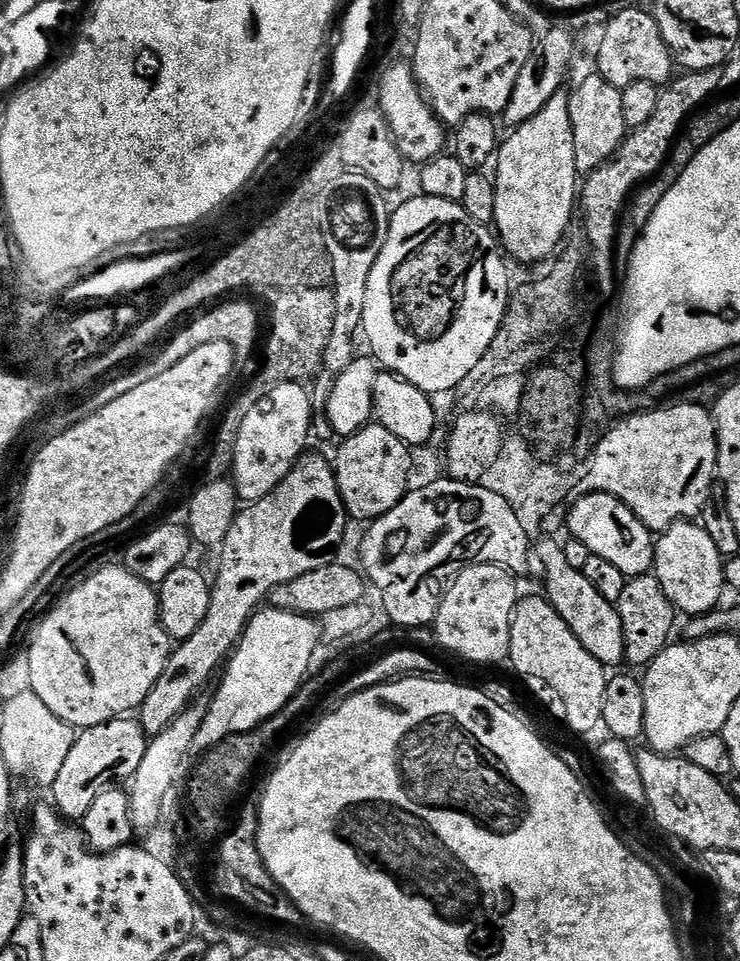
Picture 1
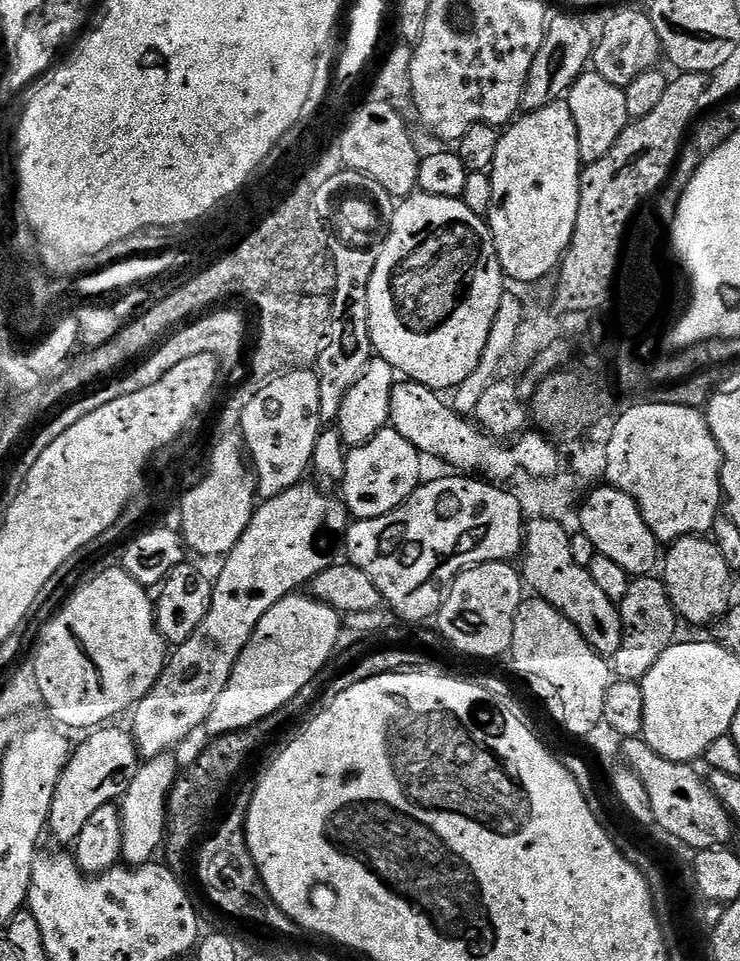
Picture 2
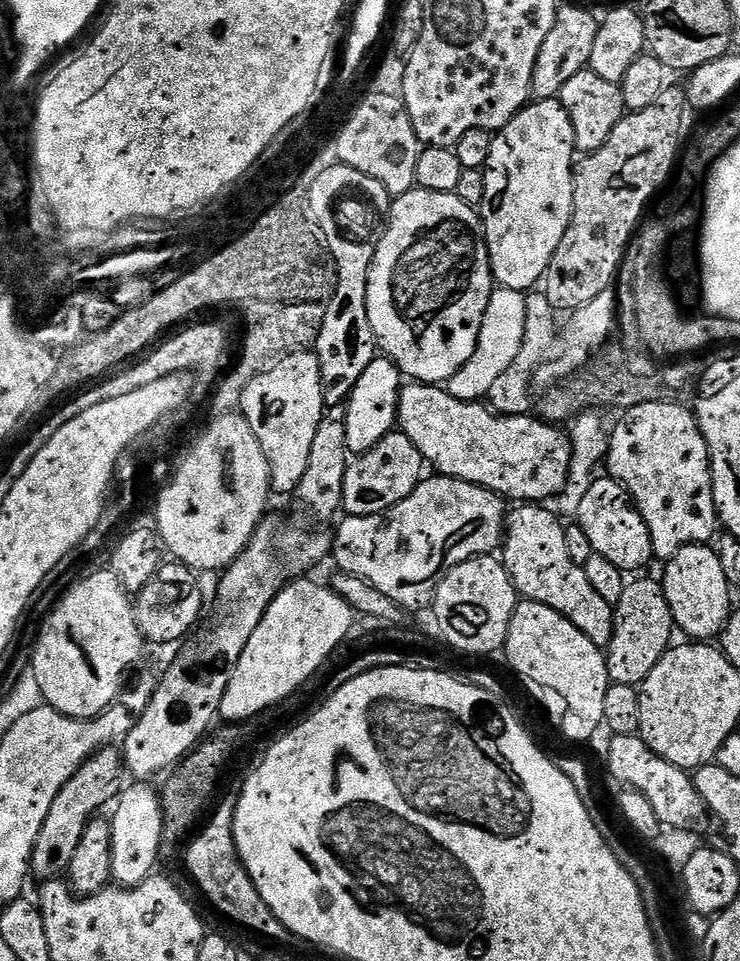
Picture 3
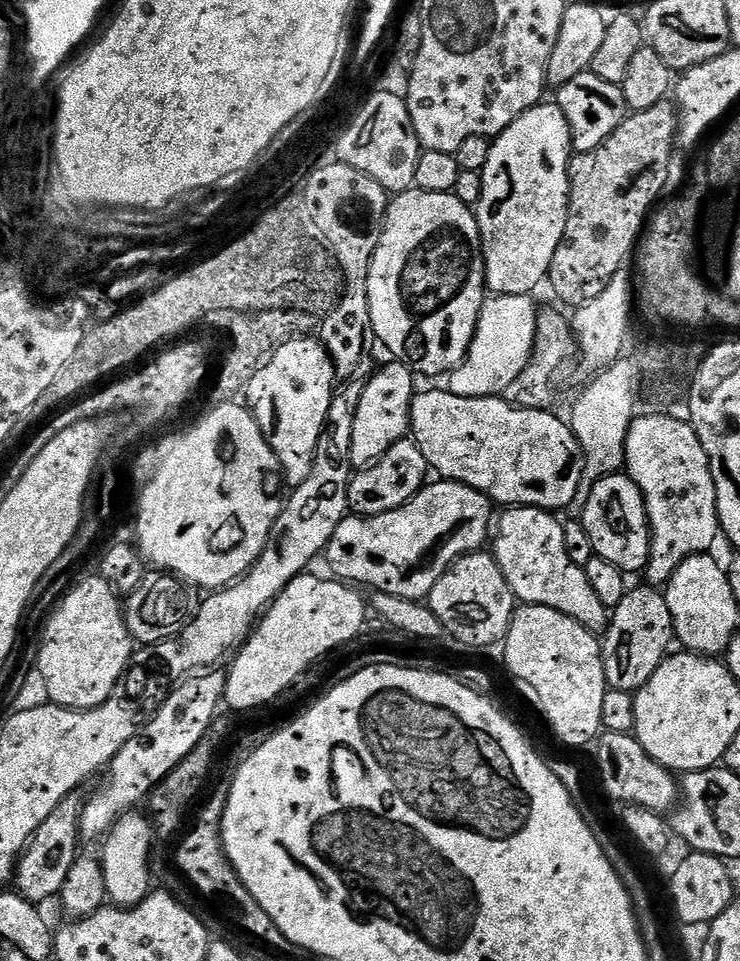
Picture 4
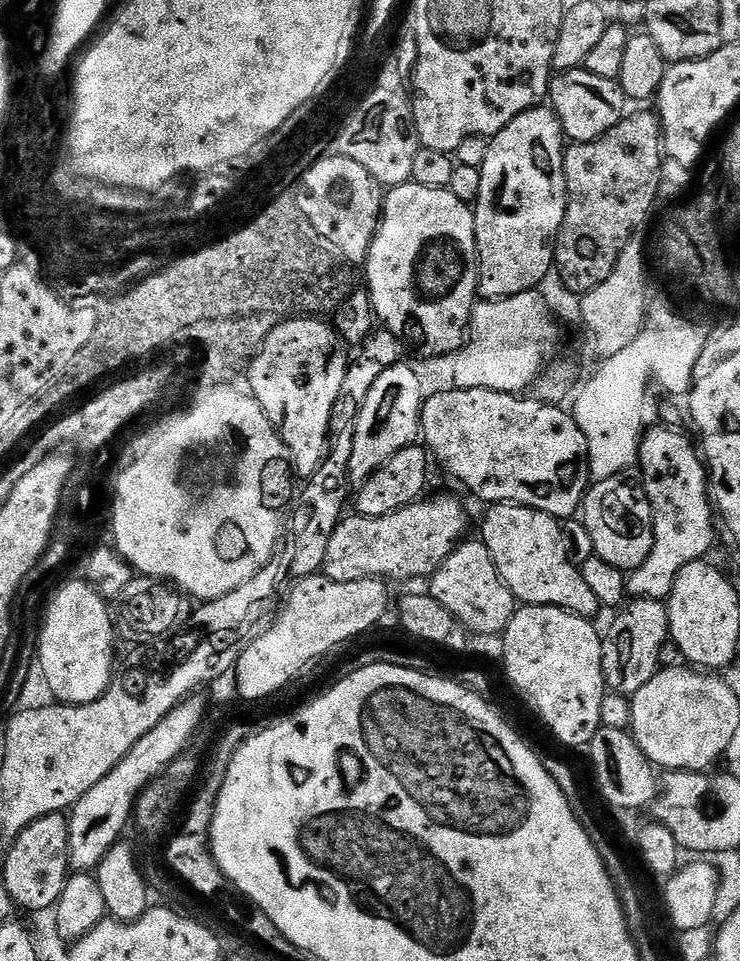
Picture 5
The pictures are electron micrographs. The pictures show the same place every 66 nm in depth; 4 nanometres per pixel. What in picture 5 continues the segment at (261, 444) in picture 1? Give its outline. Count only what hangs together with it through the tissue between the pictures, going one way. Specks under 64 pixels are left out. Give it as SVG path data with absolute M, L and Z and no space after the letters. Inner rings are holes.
M288 318L283 322L277 323L272 331L268 333L268 336L264 340L264 345L260 347L260 353L252 359L252 363L249 364L246 373L246 379L248 379L249 384L247 384L247 387L250 389L251 395L255 396L257 402L259 402L262 408L266 410L266 414L270 418L272 424L280 429L282 442L288 448L288 455L292 458L293 473L295 473L299 479L301 476L301 481L304 482L311 480L314 473L316 473L322 466L322 462L328 453L328 446L330 443L328 427L330 426L330 418L332 417L334 404L338 402L338 394L342 394L342 382L346 382L346 374L348 373L348 365L350 363L350 357L348 357L348 352L350 352L349 345L344 343L340 333L336 331L331 323L324 323L328 322L325 322L320 318Z

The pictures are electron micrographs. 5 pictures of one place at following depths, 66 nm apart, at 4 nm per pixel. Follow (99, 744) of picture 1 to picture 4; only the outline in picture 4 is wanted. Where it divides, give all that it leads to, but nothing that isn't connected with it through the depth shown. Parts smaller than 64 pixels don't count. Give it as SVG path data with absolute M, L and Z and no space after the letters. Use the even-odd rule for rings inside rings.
M73 794L65 798L46 818L46 822L38 826L27 848L20 854L14 873L14 888L29 901L37 902L51 896L59 896L62 882L66 882L66 874L70 874L70 866L74 866L76 857L81 851L80 847L82 847L80 839L82 800L78 797L79 795Z

